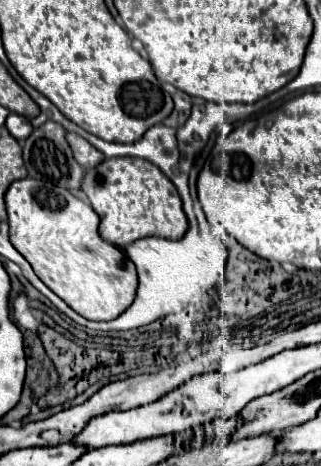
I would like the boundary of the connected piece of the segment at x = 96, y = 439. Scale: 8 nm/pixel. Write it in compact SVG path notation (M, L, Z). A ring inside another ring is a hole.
M201 375L201 377L193 377L187 383L179 385L177 389L169 391L167 395L157 399L155 403L147 403L147 405L129 409L129 411L121 411L121 413L113 411L107 415L99 415L99 419L91 419L87 429L83 429L83 433L79 433L79 437L75 437L73 441L85 443L91 449L99 449L99 447L107 447L107 445L133 443L137 439L149 439L149 437L159 437L159 435L167 435L167 433L187 431L195 425L211 421L215 415L217 415L217 409L215 409L213 377ZM209 379L211 379L211 393L205 391Z

